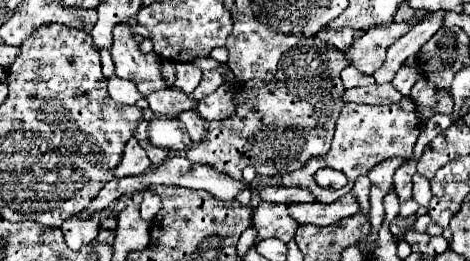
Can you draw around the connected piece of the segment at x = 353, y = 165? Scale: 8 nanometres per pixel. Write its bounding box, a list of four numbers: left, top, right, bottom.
[283,97,423,203]

